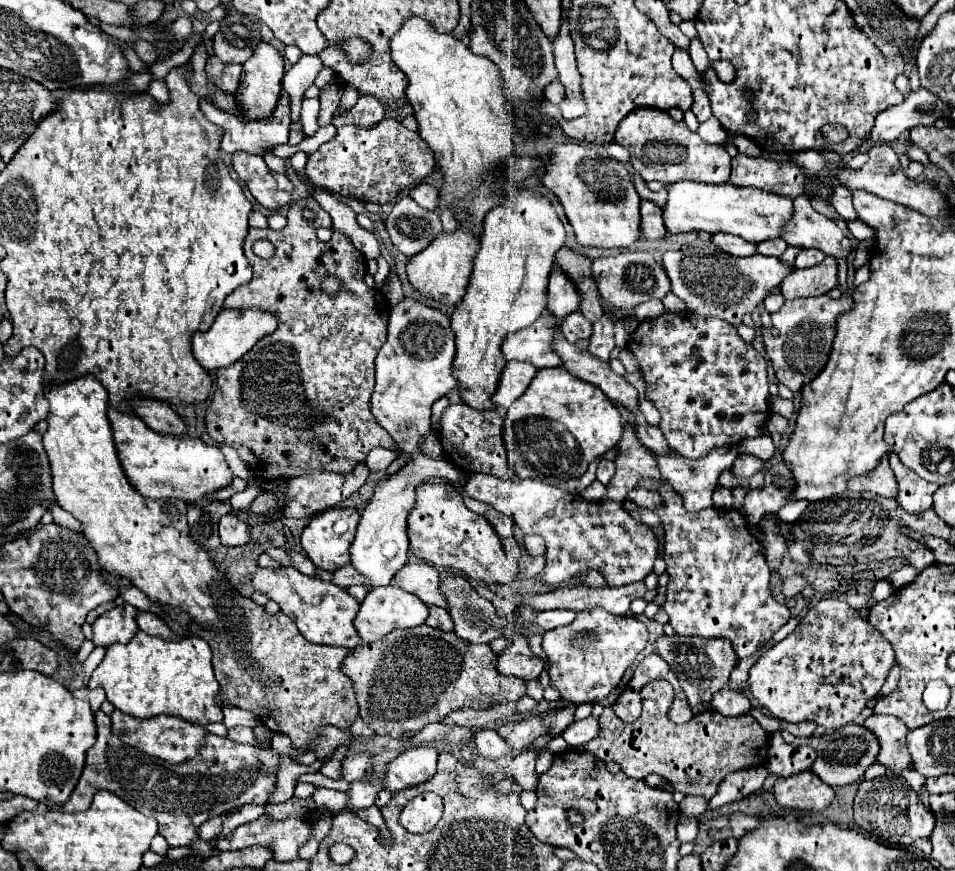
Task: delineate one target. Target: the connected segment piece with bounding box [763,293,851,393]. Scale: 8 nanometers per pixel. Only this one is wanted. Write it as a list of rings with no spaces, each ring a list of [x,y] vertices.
[[[843,293],[839,299],[819,295],[785,301],[779,311],[771,313],[773,329],[763,329],[763,341],[767,355],[773,361],[777,379],[793,393],[799,393],[803,383],[813,379],[823,369],[823,363],[827,363],[827,355],[831,353],[831,343],[835,337],[835,317],[843,311],[849,311],[849,307],[851,295]]]

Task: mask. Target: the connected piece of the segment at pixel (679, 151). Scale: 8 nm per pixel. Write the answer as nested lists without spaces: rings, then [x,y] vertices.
[[[653,107],[631,111],[631,115],[627,115],[623,123],[619,123],[615,143],[637,153],[631,155],[631,165],[645,183],[663,181],[665,185],[671,185],[679,179],[699,183],[725,183],[731,173],[731,157],[723,145],[705,143],[683,121],[673,121],[667,111],[659,111]]]

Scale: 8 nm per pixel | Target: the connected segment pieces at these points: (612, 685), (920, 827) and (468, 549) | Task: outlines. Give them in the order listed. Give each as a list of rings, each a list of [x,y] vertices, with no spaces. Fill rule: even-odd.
[[[603,607],[579,611],[573,623],[561,625],[543,635],[543,649],[549,657],[551,687],[561,693],[561,699],[577,705],[607,699],[607,695],[617,689],[637,655],[645,649],[647,639],[649,631],[637,619],[613,615]]]
[[[887,773],[877,779],[859,781],[859,789],[853,801],[853,819],[855,823],[877,841],[885,845],[911,845],[915,839],[927,839],[935,827],[935,815],[929,807],[925,807],[917,795],[909,787],[909,783],[895,773]]]
[[[423,483],[417,487],[417,503],[409,515],[409,541],[417,559],[455,569],[479,583],[509,585],[519,573],[517,563],[505,553],[501,537],[489,521],[469,511],[461,493],[447,483]]]

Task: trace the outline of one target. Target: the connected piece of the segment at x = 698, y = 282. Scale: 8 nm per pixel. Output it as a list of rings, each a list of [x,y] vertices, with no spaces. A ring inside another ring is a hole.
[[[695,239],[677,251],[665,251],[663,269],[671,279],[673,293],[685,301],[689,313],[719,317],[733,327],[739,327],[743,323],[743,315],[753,313],[763,303],[769,289],[777,287],[785,275],[793,271],[791,265],[777,257],[733,257],[703,239]]]

